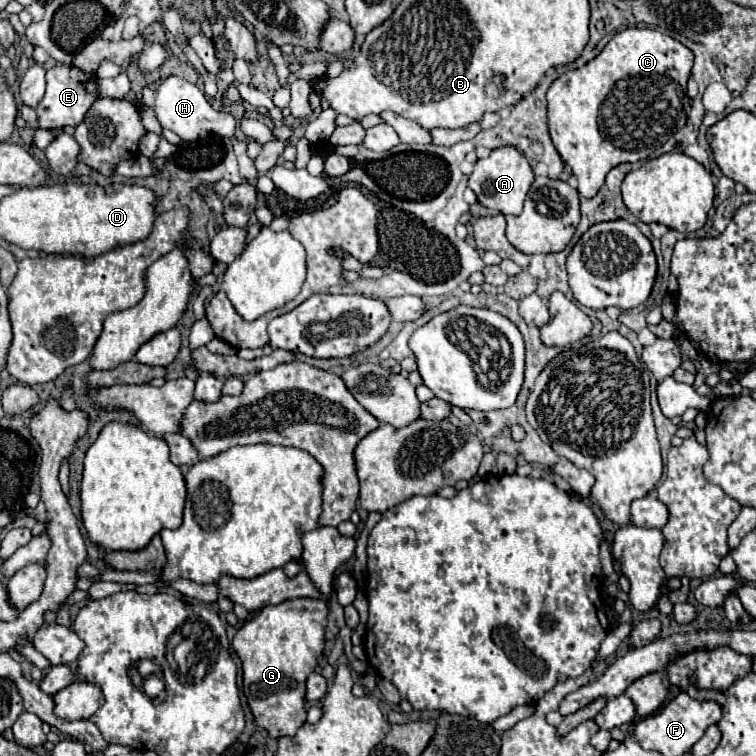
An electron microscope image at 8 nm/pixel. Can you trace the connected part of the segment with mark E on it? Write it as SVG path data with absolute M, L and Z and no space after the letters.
M54 65L52 69L48 69L46 81L48 81L46 95L36 105L36 115L38 115L38 127L40 129L62 129L66 125L76 127L84 119L84 113L90 109L90 105L100 95L96 75L84 73L82 69L76 69L74 65Z

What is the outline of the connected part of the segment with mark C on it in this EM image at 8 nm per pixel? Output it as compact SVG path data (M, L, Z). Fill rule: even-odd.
M628 27L616 33L604 51L588 65L566 71L552 83L546 93L548 131L558 155L578 179L580 197L594 197L612 167L650 159L654 151L660 151L660 147L686 125L686 107L690 105L686 83L692 73L692 65L694 53L680 41L656 29Z

